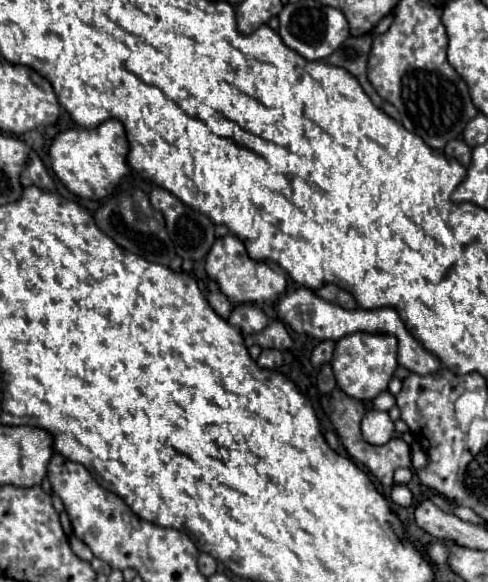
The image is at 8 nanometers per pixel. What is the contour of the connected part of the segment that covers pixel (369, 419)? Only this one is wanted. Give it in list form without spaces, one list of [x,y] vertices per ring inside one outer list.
[[[368,410],[362,418],[362,436],[370,444],[386,444],[394,438],[394,422],[390,420],[388,412],[380,410]]]

